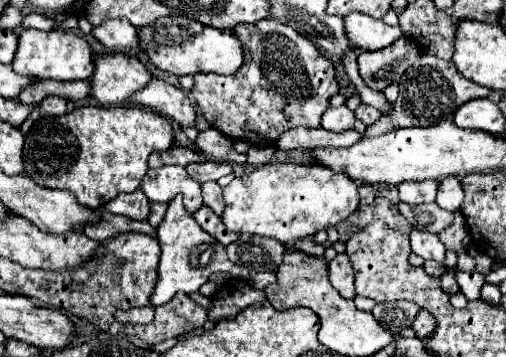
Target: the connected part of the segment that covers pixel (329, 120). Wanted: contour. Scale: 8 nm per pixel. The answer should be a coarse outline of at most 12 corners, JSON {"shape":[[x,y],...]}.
{"shape":[[330,107],[322,115],[322,127],[330,131],[354,129],[354,113]]}

